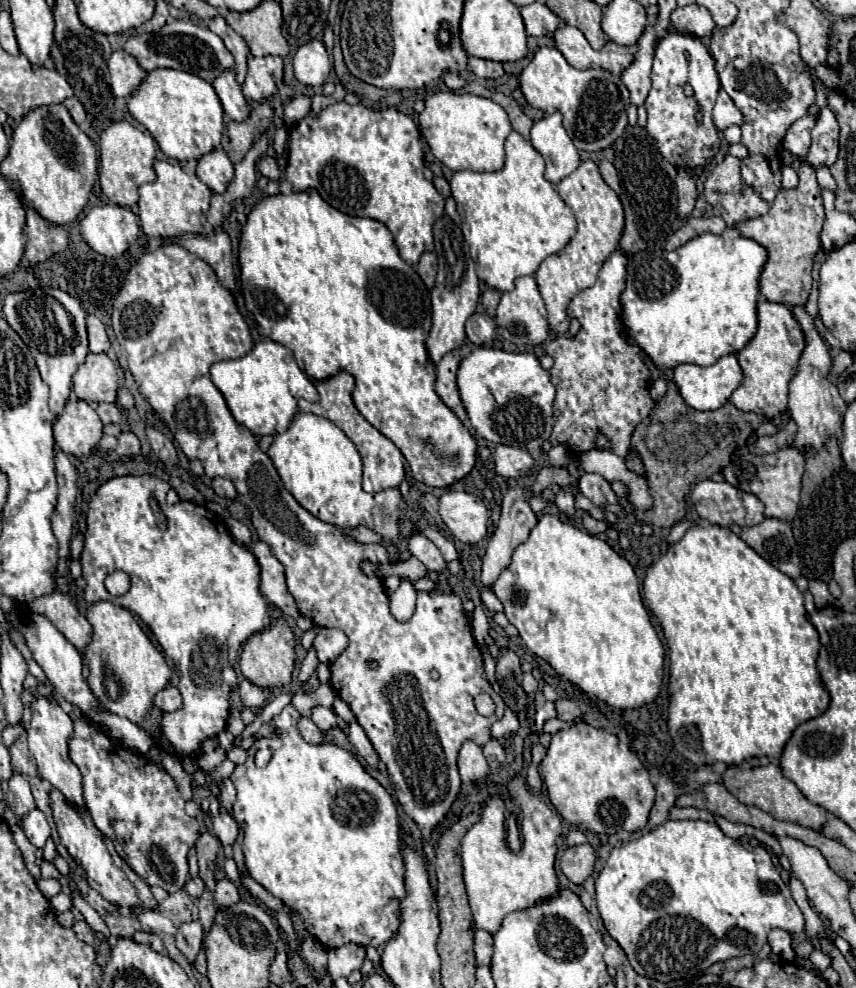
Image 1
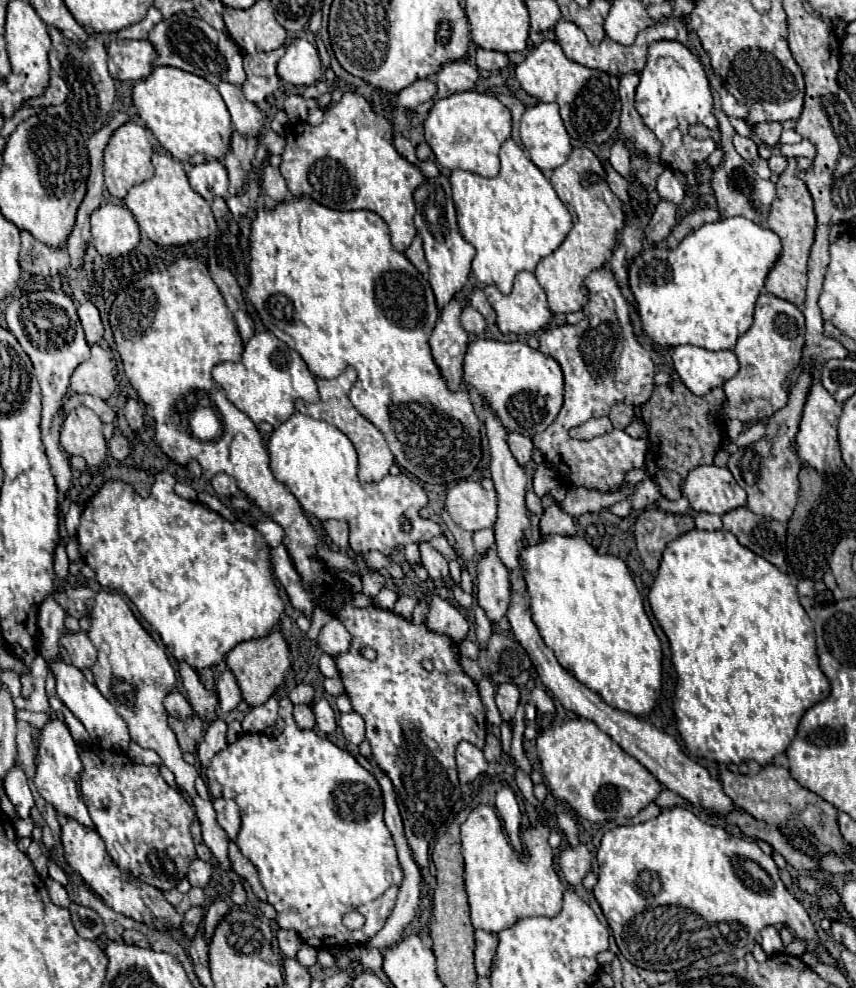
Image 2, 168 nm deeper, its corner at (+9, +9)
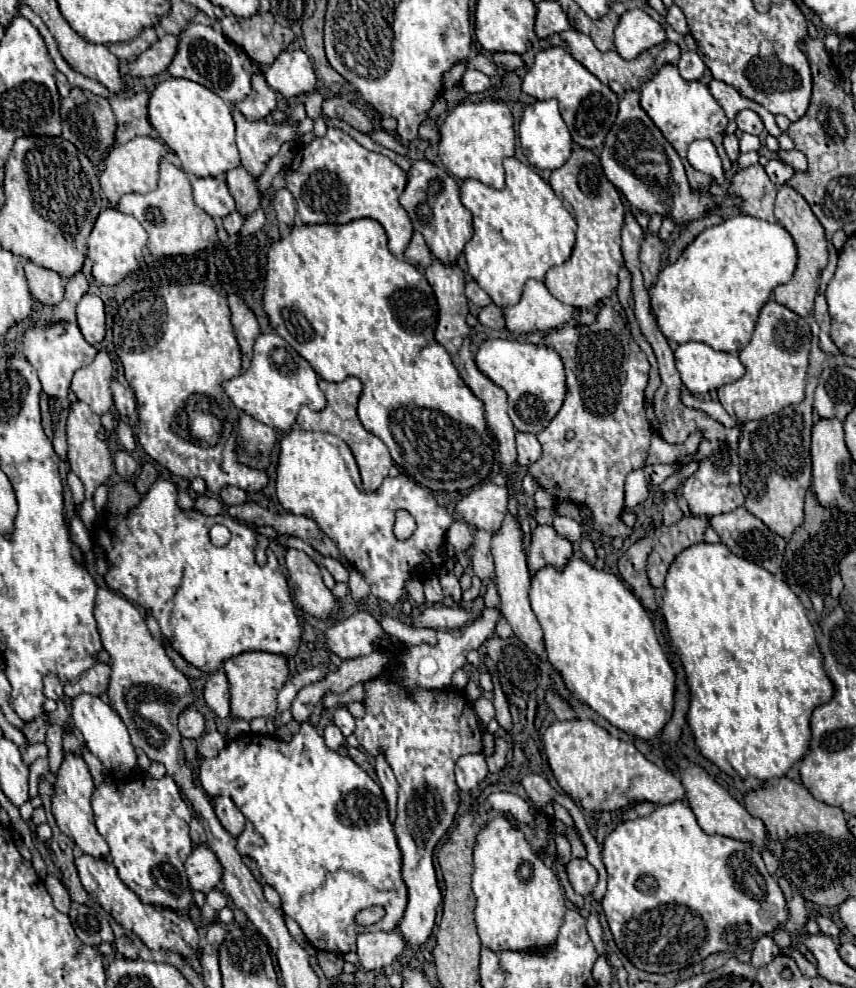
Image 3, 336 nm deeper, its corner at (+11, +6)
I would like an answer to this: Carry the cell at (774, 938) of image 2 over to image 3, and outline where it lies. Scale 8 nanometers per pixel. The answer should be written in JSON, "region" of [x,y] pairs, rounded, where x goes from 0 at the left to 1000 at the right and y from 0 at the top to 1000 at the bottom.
{"region":[[[889,947],[889,949],[882,953],[882,960],[880,960],[880,964],[877,964],[877,978],[889,980],[889,978],[898,976],[908,966],[910,966],[910,960],[908,960],[908,955],[903,953],[903,949],[901,949],[901,947]]]}

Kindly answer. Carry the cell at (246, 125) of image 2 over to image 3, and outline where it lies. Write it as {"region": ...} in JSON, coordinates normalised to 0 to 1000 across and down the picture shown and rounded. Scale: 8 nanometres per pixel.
{"region":[[[272,109],[272,119],[277,128],[277,150],[282,156],[282,168],[286,168],[296,182],[300,182],[310,174],[314,162],[326,154],[331,144],[347,144],[367,131],[367,122],[361,118],[349,124],[291,123]]]}

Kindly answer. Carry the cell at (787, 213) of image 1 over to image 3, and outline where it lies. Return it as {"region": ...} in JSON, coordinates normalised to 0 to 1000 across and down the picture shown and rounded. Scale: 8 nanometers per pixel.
{"region":[[[912,188],[908,202],[905,202],[905,219],[910,221],[912,229],[926,239],[929,247],[931,247],[931,255],[933,255],[933,267],[931,273],[924,281],[924,285],[908,289],[903,300],[910,308],[915,308],[917,312],[926,314],[929,318],[943,322],[950,316],[950,304],[954,300],[954,291],[957,291],[957,279],[959,273],[966,269],[966,239],[964,233],[959,229],[959,225],[954,223],[954,219],[947,215],[945,206],[940,204],[940,200],[936,196],[931,196],[924,188]]]}

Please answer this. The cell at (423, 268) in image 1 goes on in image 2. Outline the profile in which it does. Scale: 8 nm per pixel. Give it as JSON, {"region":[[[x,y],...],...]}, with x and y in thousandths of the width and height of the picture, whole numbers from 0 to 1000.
{"region":[[[489,238],[482,242],[482,246],[478,248],[478,252],[473,254],[473,260],[487,270],[487,274],[492,278],[499,278],[499,264],[496,264],[496,256],[494,256],[494,244],[489,242]]]}

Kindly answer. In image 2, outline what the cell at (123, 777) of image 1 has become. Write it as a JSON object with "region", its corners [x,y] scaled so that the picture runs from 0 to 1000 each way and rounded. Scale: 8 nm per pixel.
{"region":[[[97,754],[92,764],[97,772],[92,790],[95,805],[132,873],[141,882],[153,884],[188,902],[200,902],[216,888],[223,871],[230,867],[225,849],[221,845],[221,837],[228,829],[225,817],[211,807],[211,803],[193,793],[183,774],[158,774],[148,764],[116,758],[111,754]]]}

